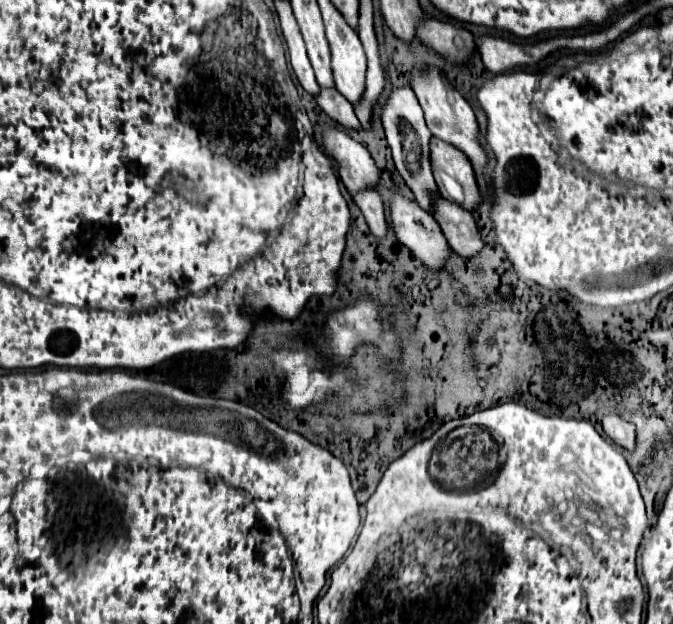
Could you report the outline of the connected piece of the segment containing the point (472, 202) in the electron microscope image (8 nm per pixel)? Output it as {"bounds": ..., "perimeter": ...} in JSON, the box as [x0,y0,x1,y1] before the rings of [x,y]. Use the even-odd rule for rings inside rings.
{"bounds":[430,138,480,212],"perimeter":[[[432,138],[432,156],[430,158],[432,158],[434,178],[438,182],[442,196],[450,198],[444,188],[444,182],[442,182],[442,176],[448,174],[464,188],[466,198],[460,206],[464,206],[464,210],[468,210],[468,212],[474,212],[480,206],[480,190],[478,190],[474,170],[470,166],[468,158],[458,148],[442,142],[440,138]]]}

